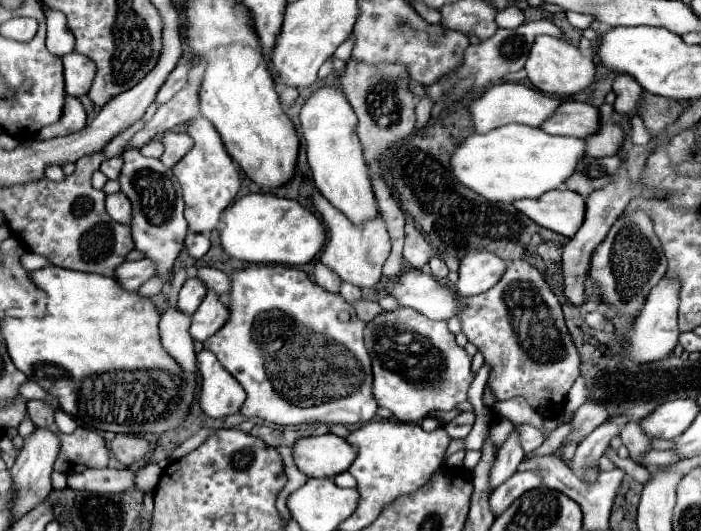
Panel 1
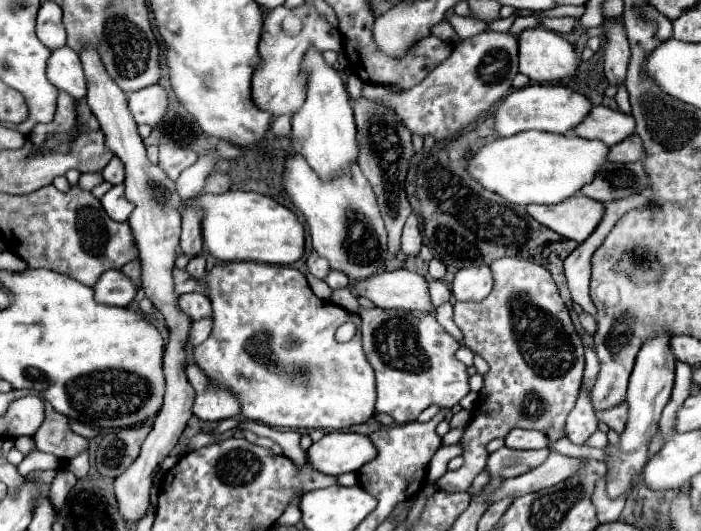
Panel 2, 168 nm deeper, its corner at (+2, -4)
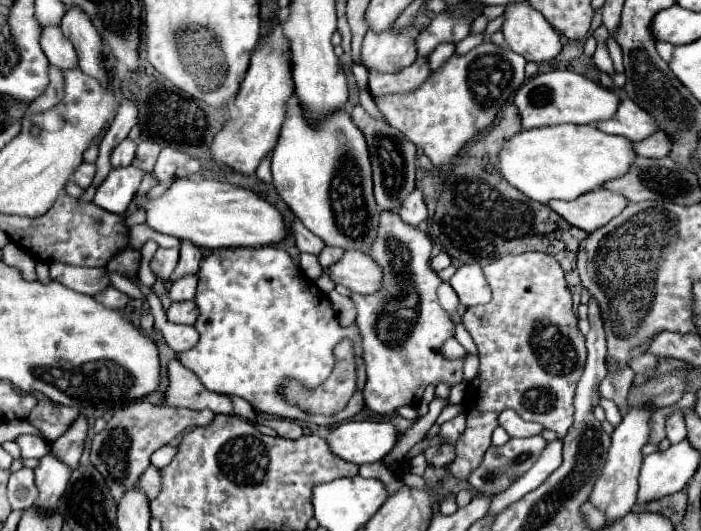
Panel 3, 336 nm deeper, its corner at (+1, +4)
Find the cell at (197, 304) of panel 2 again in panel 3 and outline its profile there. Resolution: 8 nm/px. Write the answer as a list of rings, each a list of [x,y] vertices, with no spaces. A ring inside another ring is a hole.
[[[174,301],[168,311],[166,311],[168,321],[172,323],[184,323],[184,325],[192,325],[198,319],[198,307],[194,305],[194,301]]]

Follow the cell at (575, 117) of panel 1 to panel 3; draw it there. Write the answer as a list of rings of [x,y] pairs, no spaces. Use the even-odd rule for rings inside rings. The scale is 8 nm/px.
[[[628,97],[620,99],[620,105],[614,117],[606,121],[596,121],[594,127],[604,133],[622,135],[630,141],[642,141],[648,135],[658,131],[658,127],[654,127],[654,119],[650,119],[650,115],[642,111],[636,103],[632,103],[632,99]]]

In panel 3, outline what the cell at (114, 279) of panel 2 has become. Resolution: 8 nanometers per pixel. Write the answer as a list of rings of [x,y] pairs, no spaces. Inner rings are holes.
[[[64,263],[50,265],[50,277],[64,283],[66,287],[84,293],[96,295],[108,287],[108,273],[104,269],[86,269],[86,267],[70,267]]]

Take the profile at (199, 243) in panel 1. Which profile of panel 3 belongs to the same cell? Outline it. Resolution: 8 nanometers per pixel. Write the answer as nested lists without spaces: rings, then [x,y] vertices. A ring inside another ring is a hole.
[[[196,273],[184,275],[182,279],[174,281],[174,283],[172,283],[172,289],[170,289],[170,299],[172,299],[172,301],[194,299],[194,295],[196,295],[196,283],[198,283],[198,275],[196,275]]]

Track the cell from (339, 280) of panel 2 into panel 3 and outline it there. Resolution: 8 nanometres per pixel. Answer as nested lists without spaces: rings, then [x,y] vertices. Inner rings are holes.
[[[324,247],[322,255],[318,255],[318,263],[324,269],[330,269],[334,263],[338,263],[342,259],[342,255],[344,255],[344,251],[338,251],[338,247]]]

